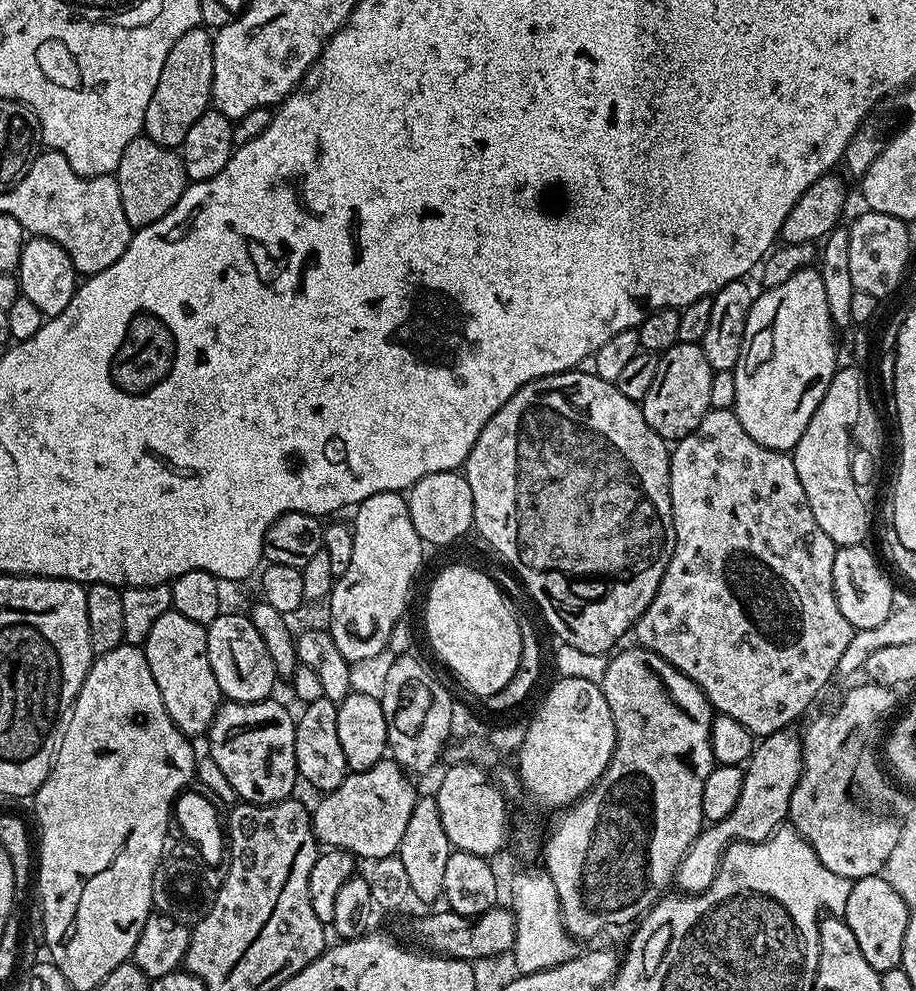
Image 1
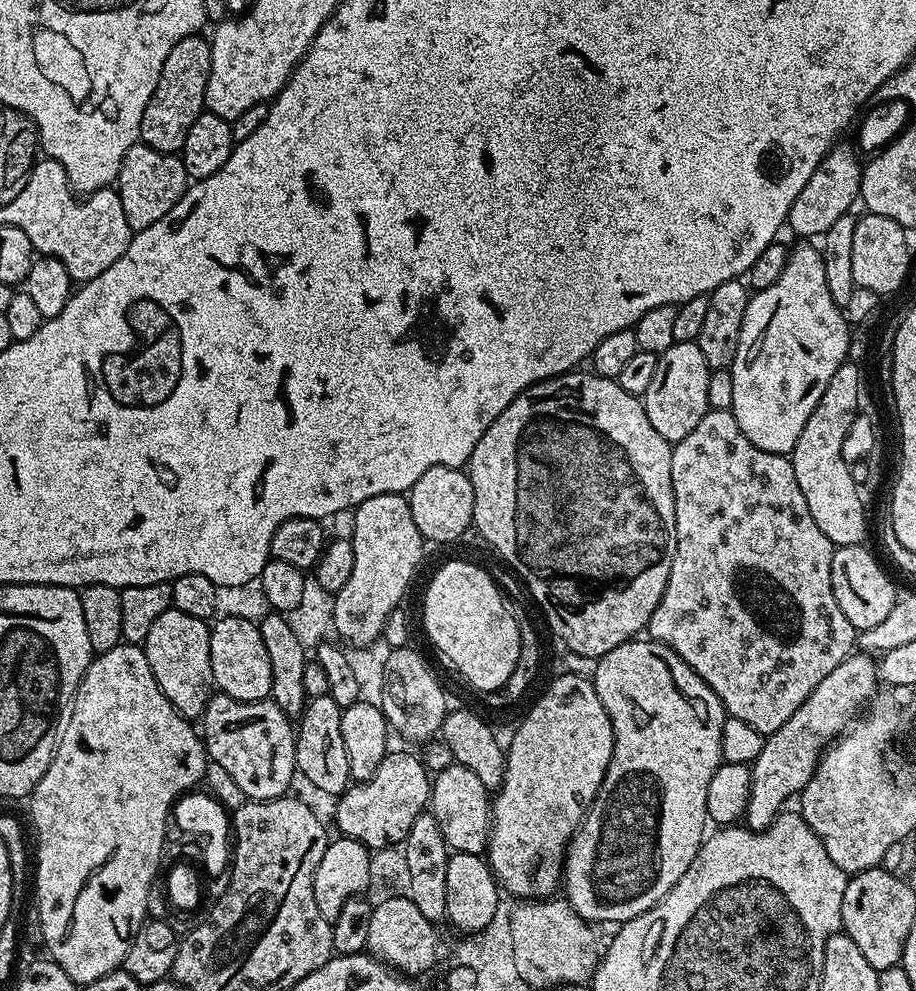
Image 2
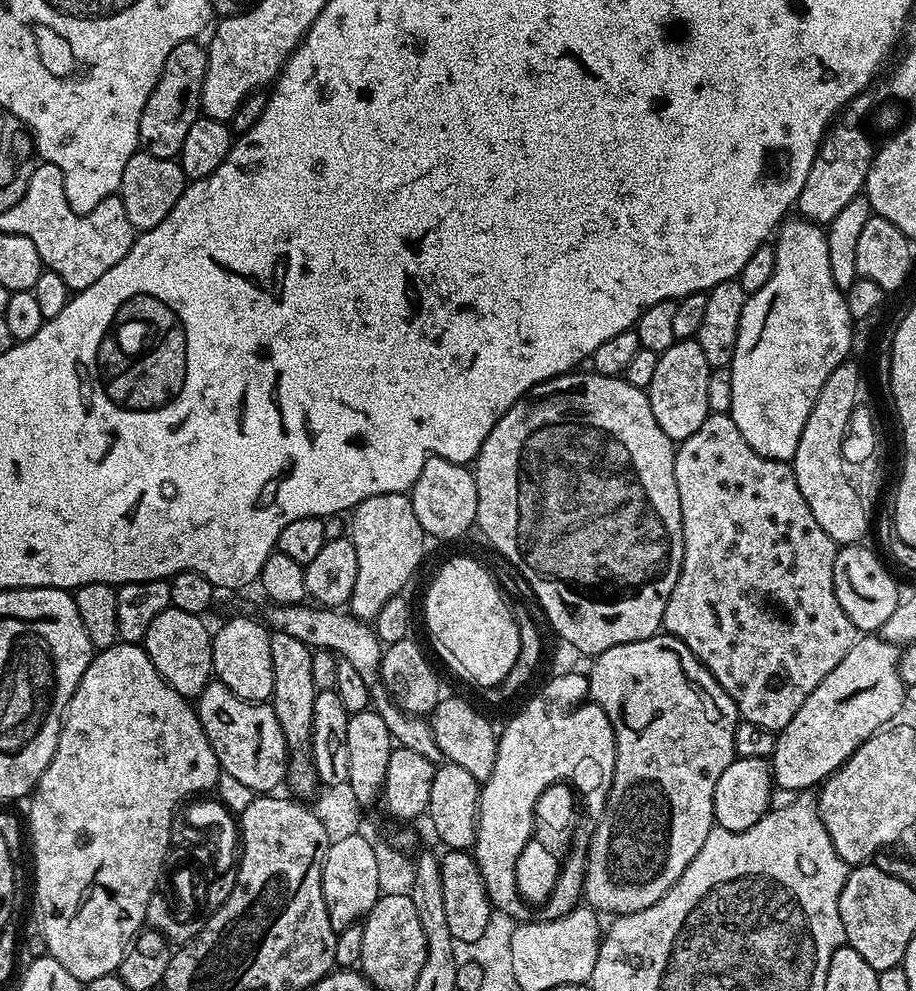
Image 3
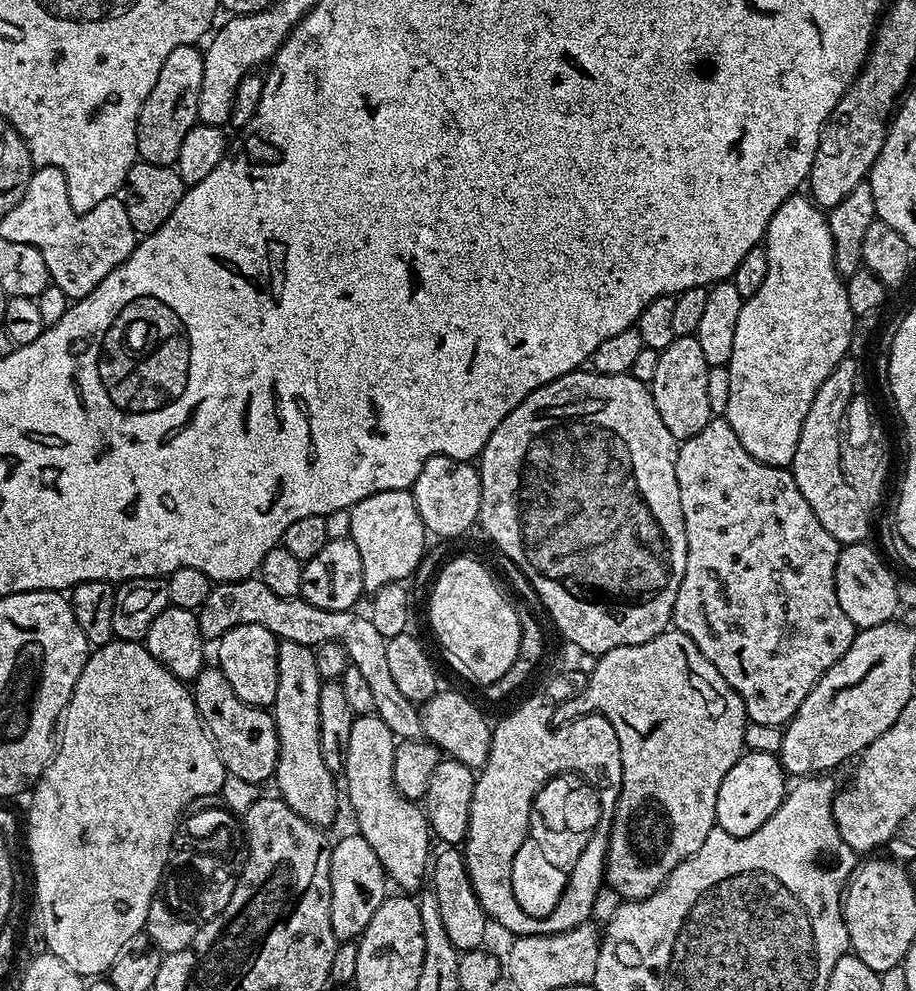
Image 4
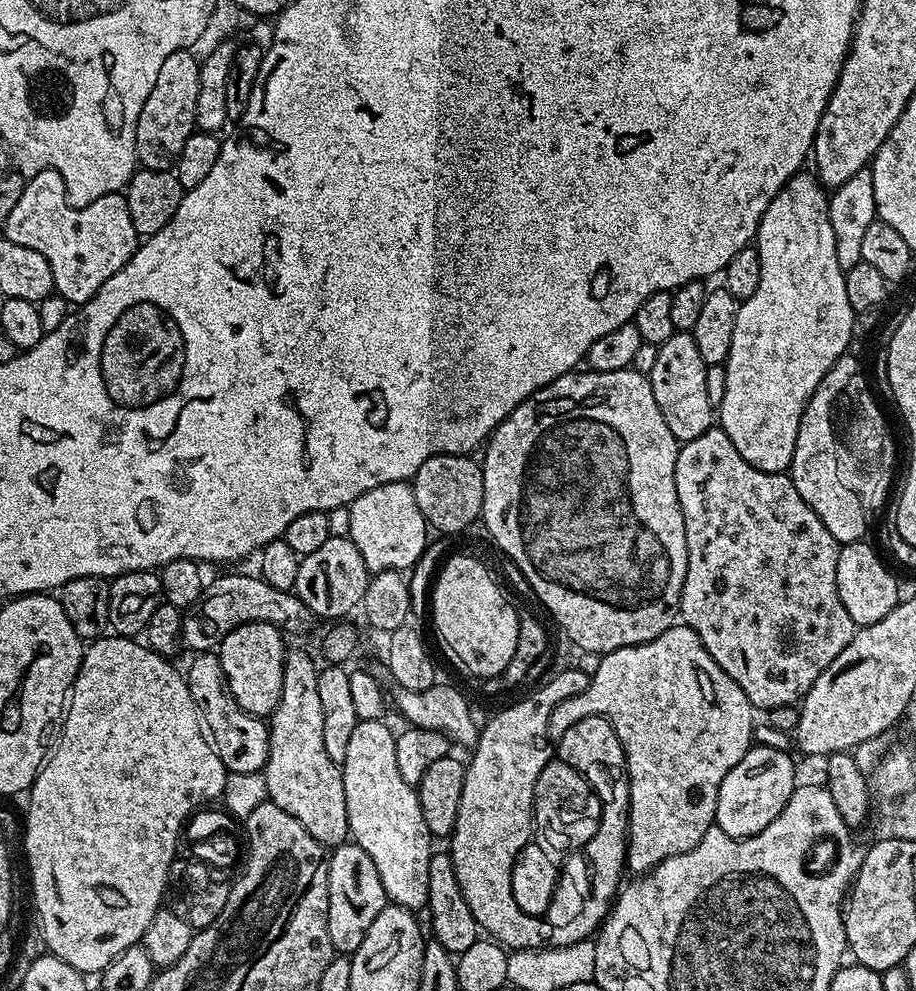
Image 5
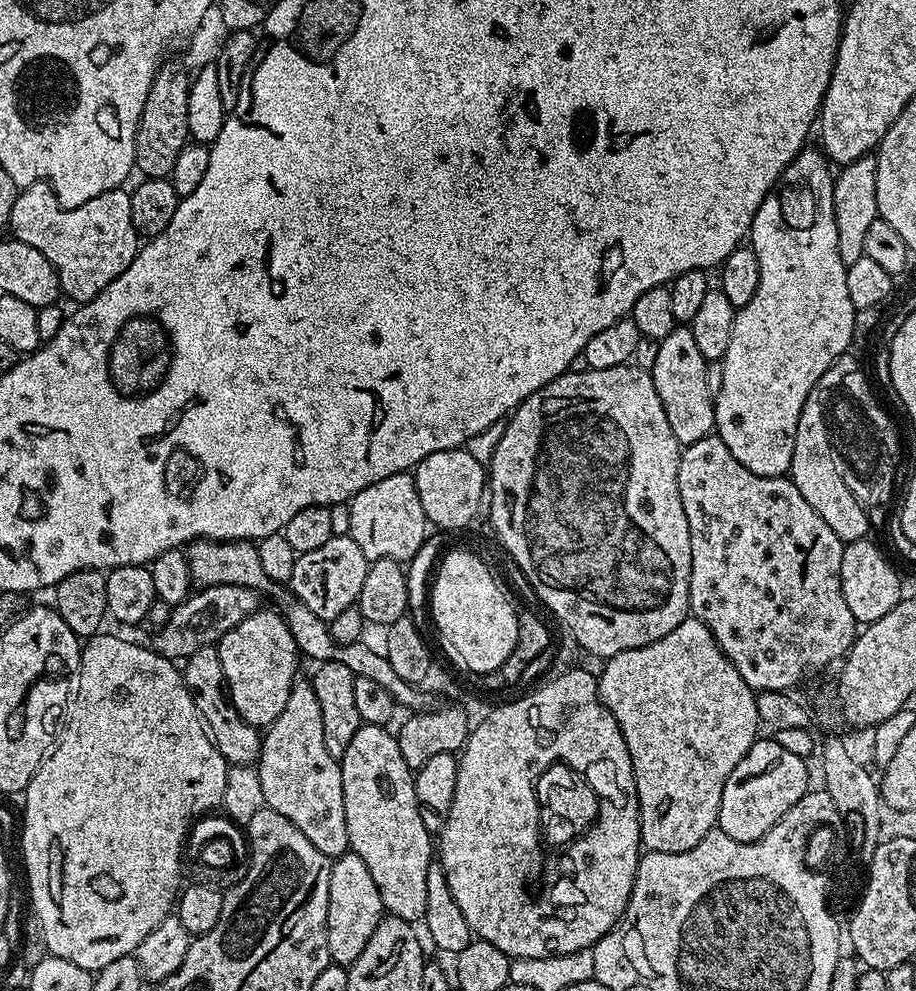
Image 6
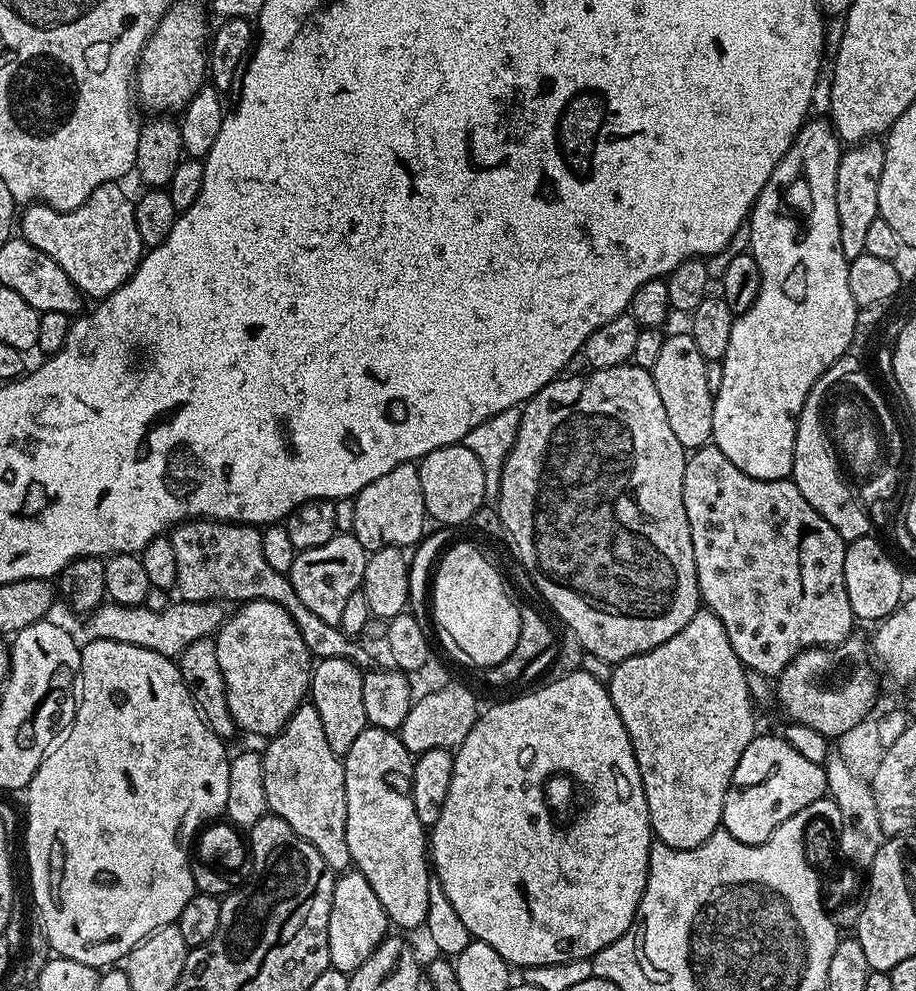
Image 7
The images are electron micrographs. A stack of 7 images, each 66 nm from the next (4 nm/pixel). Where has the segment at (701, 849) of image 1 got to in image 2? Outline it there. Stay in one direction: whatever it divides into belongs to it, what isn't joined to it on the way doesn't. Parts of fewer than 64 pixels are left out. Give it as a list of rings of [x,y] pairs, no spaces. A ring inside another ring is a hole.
[[[853,654],[834,666],[818,686],[790,714],[790,722],[782,722],[778,730],[767,733],[762,754],[750,766],[752,789],[746,813],[747,827],[753,832],[771,828],[780,815],[788,796],[795,797],[810,782],[822,753],[861,715],[860,707],[878,692],[878,664],[871,655]]]

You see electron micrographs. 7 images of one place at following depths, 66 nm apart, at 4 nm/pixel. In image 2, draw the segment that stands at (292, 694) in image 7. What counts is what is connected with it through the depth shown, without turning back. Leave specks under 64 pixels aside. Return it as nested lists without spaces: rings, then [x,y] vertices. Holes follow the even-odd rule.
[[[222,616],[210,628],[210,666],[214,670],[215,687],[235,700],[269,699],[272,694],[270,654],[266,654],[259,623],[244,616]]]

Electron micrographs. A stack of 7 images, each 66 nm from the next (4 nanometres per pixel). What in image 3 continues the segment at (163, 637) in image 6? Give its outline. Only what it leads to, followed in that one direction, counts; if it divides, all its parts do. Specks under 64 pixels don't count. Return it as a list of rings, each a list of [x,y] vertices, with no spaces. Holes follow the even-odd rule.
[[[311,603],[302,604],[272,604],[269,607],[266,624],[272,632],[290,634],[298,638],[298,642],[306,642],[308,647],[315,650],[325,648],[336,653],[339,659],[351,662],[354,670],[362,674],[370,688],[370,704],[374,711],[386,722],[386,730],[390,730],[393,741],[406,750],[415,750],[422,758],[430,758],[434,765],[445,763],[442,750],[438,750],[438,742],[434,742],[434,730],[427,719],[402,711],[393,702],[391,696],[384,691],[384,685],[377,682],[380,678],[380,658],[382,645],[371,623],[357,620],[355,616],[344,610],[313,606]],[[312,607],[312,608],[311,608]]]

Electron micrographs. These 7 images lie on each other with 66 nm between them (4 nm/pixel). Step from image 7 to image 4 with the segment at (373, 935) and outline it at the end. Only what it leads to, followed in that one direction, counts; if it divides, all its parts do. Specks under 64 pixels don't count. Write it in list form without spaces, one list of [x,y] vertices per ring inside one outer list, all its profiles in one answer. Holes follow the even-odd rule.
[[[359,834],[344,836],[331,845],[330,854],[330,926],[337,941],[356,942],[370,926],[370,918],[382,906],[384,897],[389,895],[390,881],[384,874],[378,854],[370,850],[370,842]]]

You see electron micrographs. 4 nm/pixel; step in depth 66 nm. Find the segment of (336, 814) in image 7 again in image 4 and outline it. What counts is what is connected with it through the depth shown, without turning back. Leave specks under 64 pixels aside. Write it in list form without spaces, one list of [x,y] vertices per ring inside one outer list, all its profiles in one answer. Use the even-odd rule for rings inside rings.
[[[282,640],[278,643],[278,690],[276,691],[276,703],[271,705],[270,711],[276,721],[276,733],[278,734],[278,762],[274,777],[275,791],[281,800],[294,810],[306,822],[316,825],[317,828],[327,829],[327,824],[336,820],[336,807],[342,804],[342,800],[336,797],[337,777],[328,769],[326,762],[322,762],[322,746],[318,742],[318,694],[320,693],[321,678],[318,674],[318,662],[315,651],[309,645]]]

